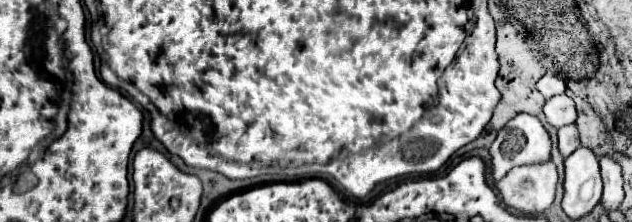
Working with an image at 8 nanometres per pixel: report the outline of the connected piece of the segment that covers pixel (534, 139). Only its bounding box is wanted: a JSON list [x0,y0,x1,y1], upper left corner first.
[490,113,550,185]

